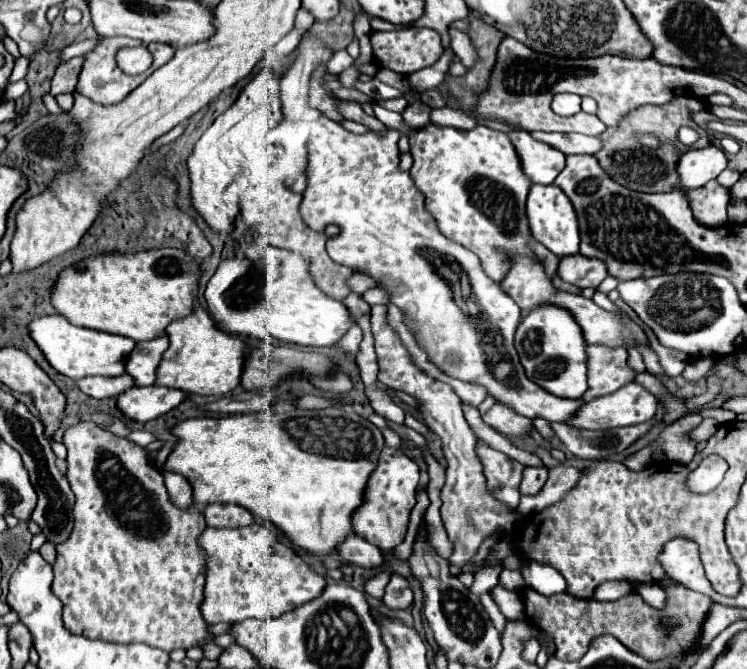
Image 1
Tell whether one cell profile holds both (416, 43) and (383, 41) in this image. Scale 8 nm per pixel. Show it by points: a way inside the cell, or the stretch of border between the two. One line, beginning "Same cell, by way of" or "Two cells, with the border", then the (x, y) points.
Same cell, by way of (396, 45), (388, 35)

